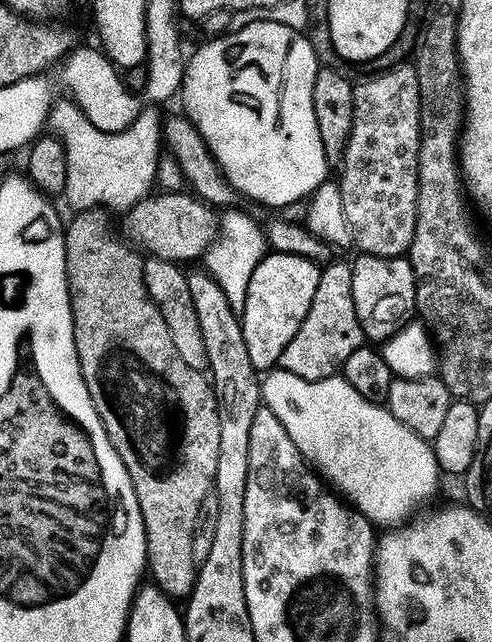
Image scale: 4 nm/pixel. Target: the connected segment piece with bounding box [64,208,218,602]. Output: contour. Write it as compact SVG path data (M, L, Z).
M100 208L80 210L71 221L67 221L64 229L64 249L66 250L66 278L68 279L68 297L70 298L70 310L72 311L72 333L74 334L74 346L78 366L82 370L82 378L86 382L86 390L94 402L94 410L98 410L98 418L102 418L102 426L126 470L130 474L130 482L136 491L138 506L144 523L146 534L146 550L148 551L147 571L152 572L151 583L162 589L173 601L180 602L189 596L196 585L196 573L198 566L194 562L194 521L198 519L198 506L202 506L202 498L208 492L213 491L216 479L216 467L218 466L218 406L216 405L216 394L212 391L209 377L201 369L190 366L178 355L174 346L174 338L170 338L170 330L166 330L166 318L154 306L150 294L146 290L144 281L144 260L141 253L133 248L127 240L121 238L112 229L108 221L109 213Z

